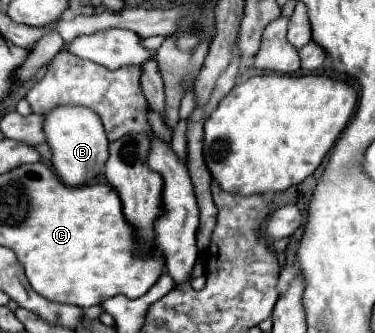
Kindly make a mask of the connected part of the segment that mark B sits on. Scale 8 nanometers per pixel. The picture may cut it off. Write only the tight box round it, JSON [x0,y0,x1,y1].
[45,107,109,187]

